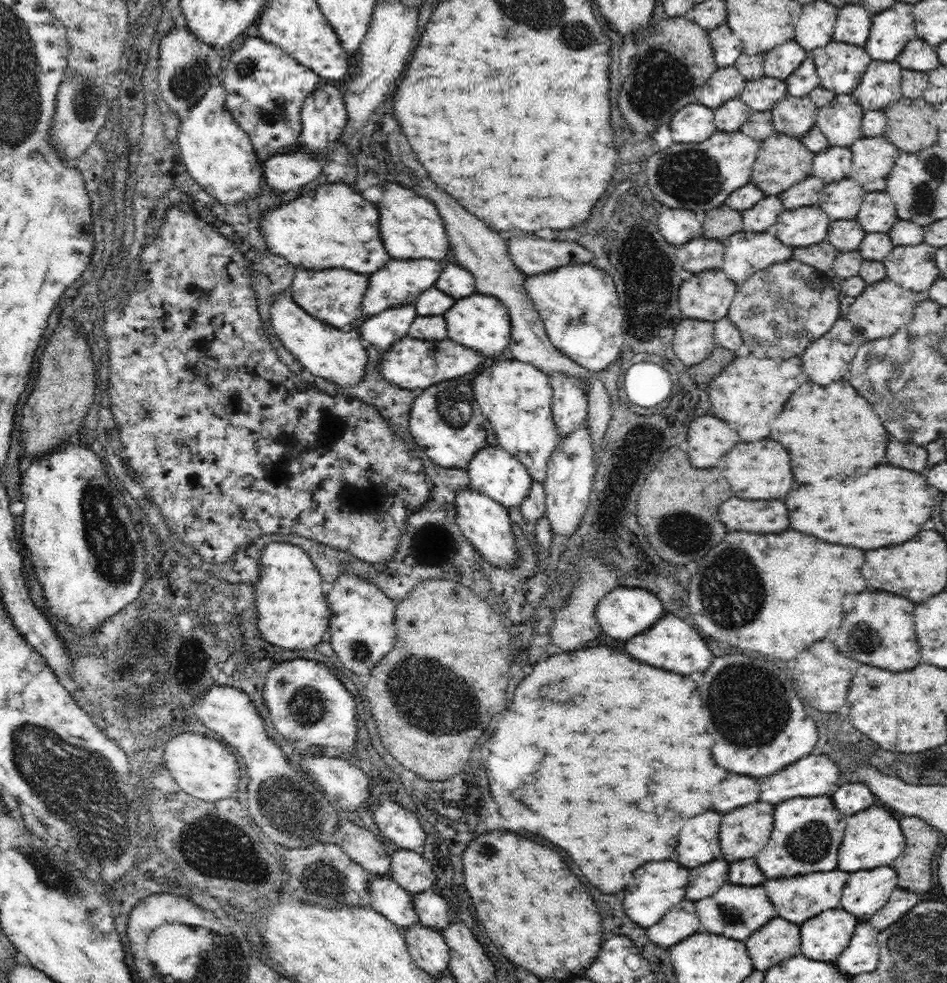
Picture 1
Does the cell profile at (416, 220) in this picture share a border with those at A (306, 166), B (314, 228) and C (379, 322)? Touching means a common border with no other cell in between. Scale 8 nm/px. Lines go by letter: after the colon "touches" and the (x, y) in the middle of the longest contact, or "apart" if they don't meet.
A: apart
B: touches (380, 232)
C: apart

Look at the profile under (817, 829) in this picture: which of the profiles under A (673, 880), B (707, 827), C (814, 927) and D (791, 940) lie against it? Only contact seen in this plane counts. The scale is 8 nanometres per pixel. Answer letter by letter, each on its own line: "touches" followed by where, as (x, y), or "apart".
A: apart
B: apart
C: apart
D: apart

